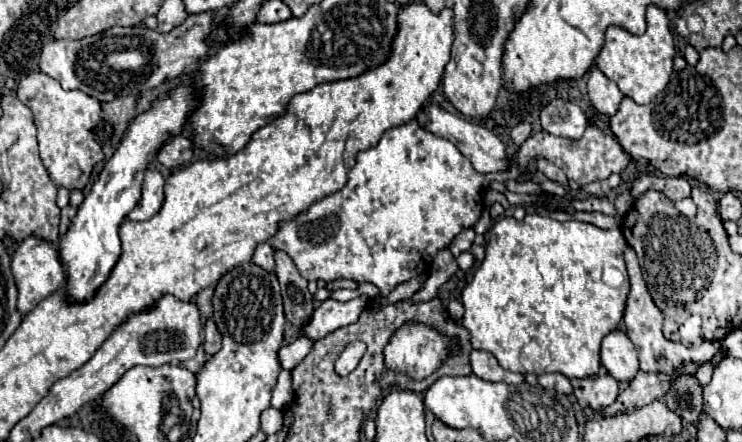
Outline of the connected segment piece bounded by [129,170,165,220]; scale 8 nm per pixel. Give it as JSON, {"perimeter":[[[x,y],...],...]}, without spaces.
{"perimeter":[[[147,170],[145,172],[145,182],[143,182],[143,194],[137,206],[129,212],[129,220],[149,220],[153,214],[159,212],[163,206],[163,176],[157,170]]]}

